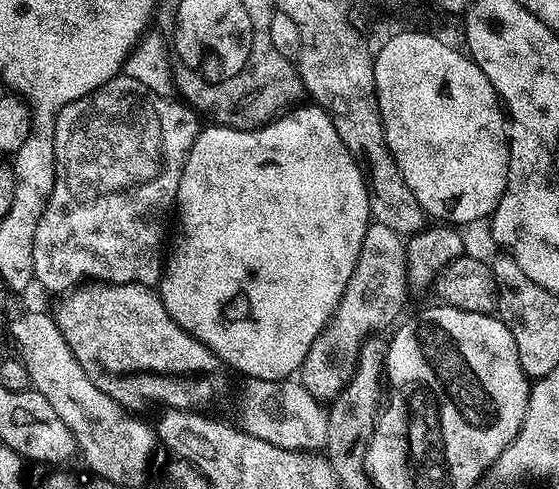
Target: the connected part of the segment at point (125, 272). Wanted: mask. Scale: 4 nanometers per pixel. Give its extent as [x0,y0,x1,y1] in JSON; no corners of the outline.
[33,76,203,296]

